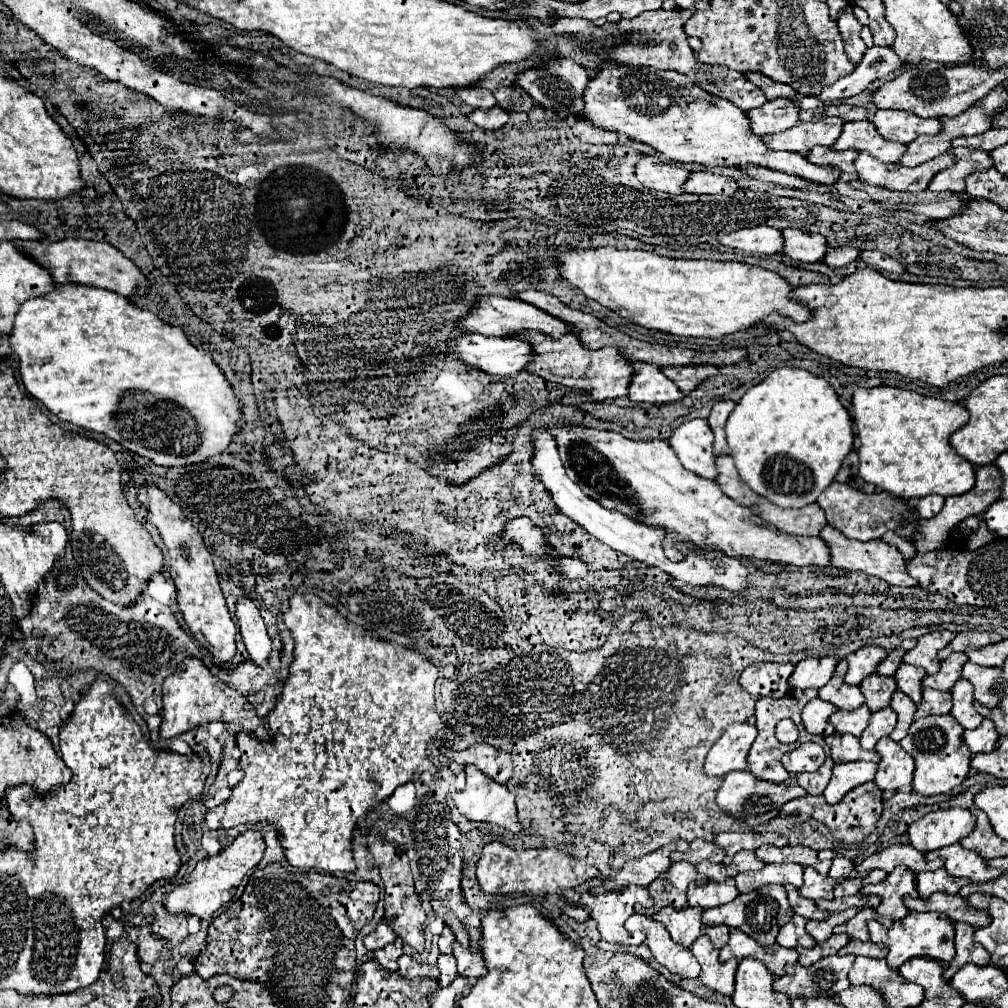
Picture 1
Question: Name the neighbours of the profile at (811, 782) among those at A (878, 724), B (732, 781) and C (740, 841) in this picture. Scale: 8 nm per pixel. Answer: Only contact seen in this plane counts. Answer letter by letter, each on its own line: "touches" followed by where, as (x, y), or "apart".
A: apart
B: touches (800, 785)
C: apart

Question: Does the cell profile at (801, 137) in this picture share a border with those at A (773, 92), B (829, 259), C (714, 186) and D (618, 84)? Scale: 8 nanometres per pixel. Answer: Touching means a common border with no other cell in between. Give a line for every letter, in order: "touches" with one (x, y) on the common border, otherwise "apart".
A: apart
B: apart
C: apart
D: touches (780, 150)

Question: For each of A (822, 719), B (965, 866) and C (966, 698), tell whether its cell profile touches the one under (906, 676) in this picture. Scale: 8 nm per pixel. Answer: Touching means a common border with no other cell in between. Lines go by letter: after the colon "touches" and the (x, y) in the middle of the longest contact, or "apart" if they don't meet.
A: apart
B: apart
C: apart

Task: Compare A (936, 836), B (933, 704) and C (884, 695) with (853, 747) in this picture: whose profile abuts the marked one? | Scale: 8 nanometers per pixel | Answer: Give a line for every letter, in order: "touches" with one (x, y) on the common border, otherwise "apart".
A: apart
B: apart
C: apart

